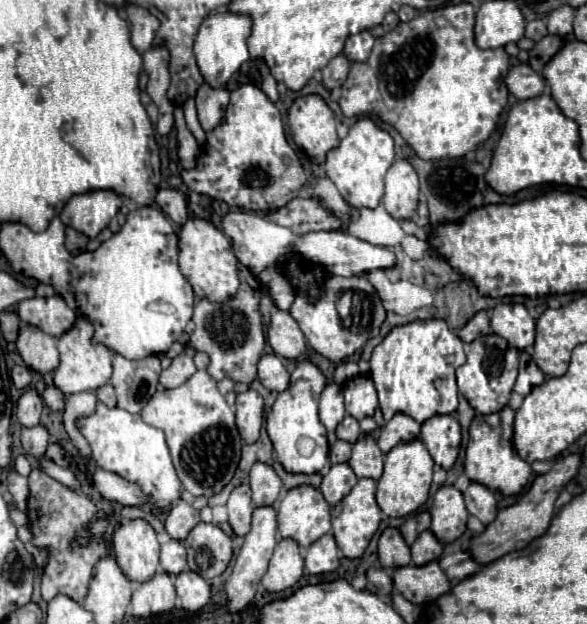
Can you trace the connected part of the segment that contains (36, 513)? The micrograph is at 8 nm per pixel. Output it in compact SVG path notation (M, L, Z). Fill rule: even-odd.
M33 469L29 475L29 523L31 523L31 533L33 533L33 543L39 547L47 547L51 551L49 563L43 571L43 581L41 581L41 595L45 601L51 601L55 595L67 595L73 601L81 603L87 593L87 585L93 577L93 567L105 553L103 545L103 533L107 529L107 521L97 521L91 527L93 533L93 543L89 547L73 547L71 541L73 537L87 525L87 521L97 513L97 507L91 499L85 495L79 495L71 491L69 487L61 485L59 481L51 479L45 475L41 469Z

